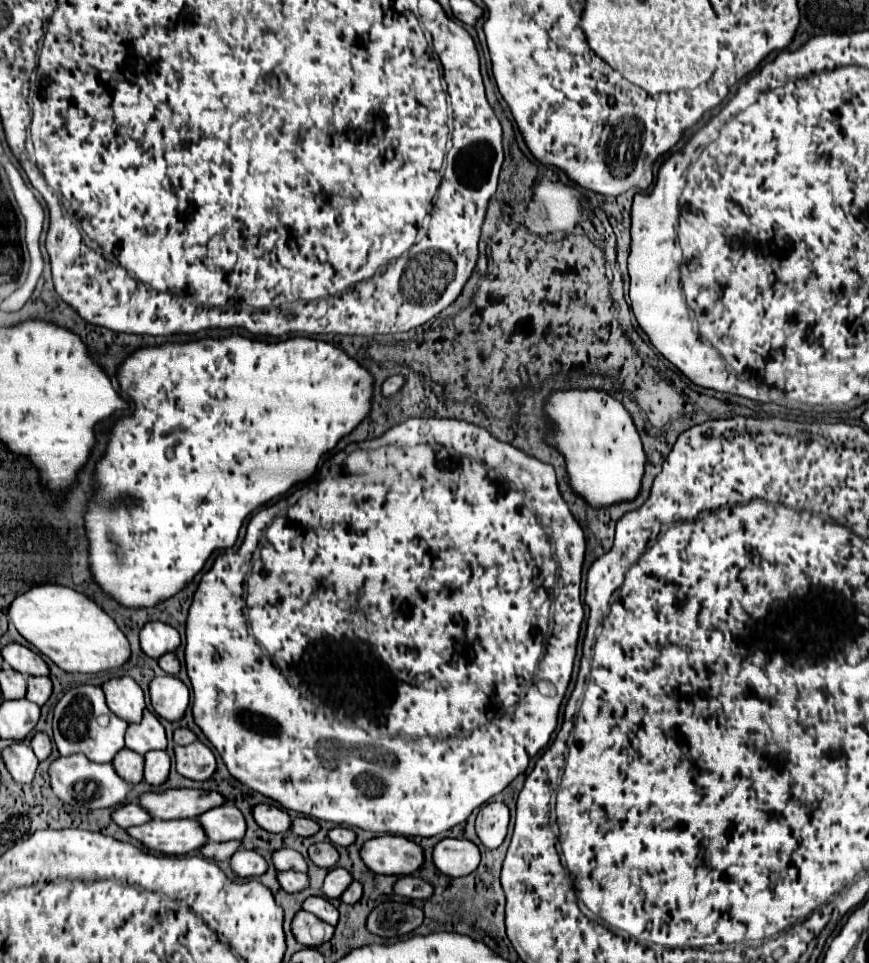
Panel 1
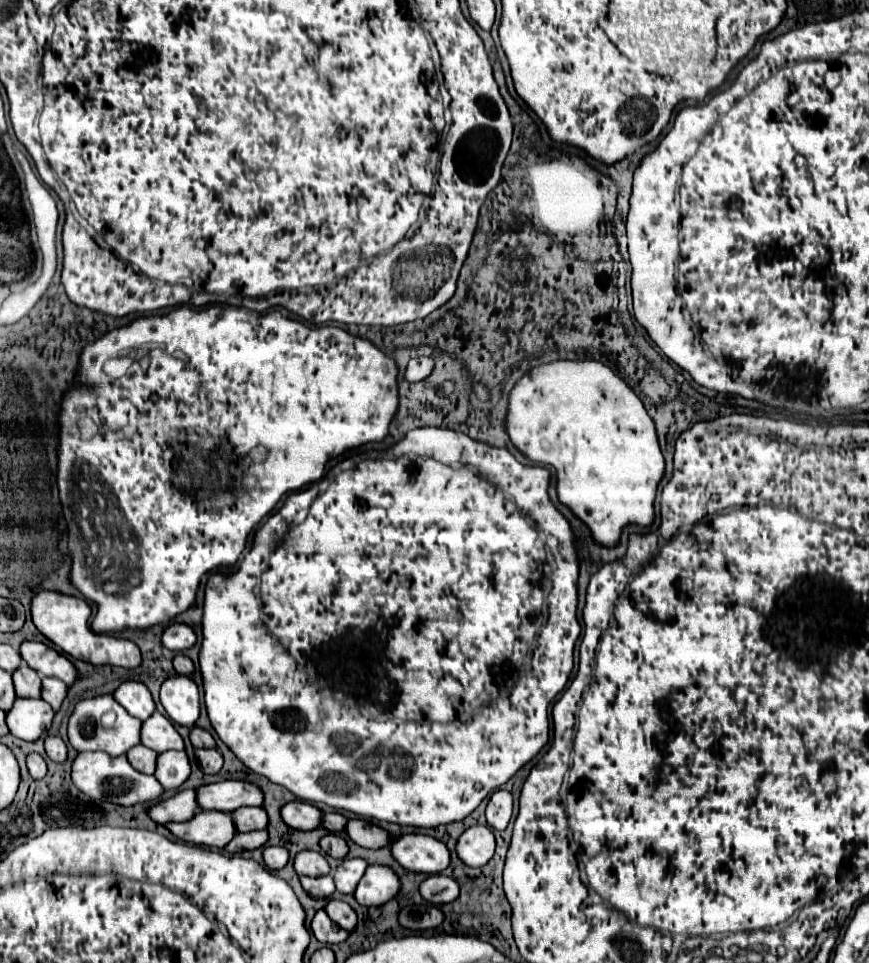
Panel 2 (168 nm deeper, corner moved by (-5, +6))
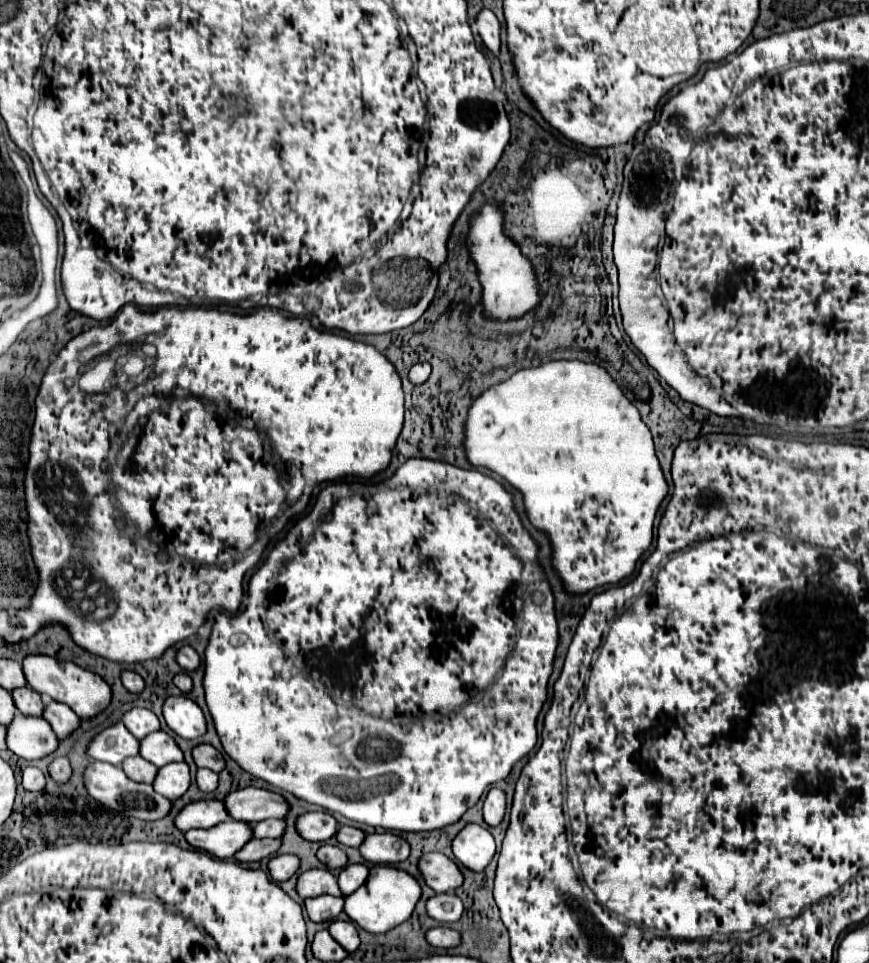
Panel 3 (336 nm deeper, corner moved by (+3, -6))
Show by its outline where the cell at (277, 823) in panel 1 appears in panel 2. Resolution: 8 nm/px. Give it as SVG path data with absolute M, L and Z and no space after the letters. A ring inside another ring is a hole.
M289 802L281 808L285 824L295 830L315 830L323 824L323 812L309 802Z

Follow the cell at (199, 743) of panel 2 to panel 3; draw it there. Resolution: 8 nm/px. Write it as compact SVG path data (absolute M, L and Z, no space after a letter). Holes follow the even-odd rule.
M197 744L193 748L193 760L199 768L209 768L213 772L221 772L225 768L223 756L211 744Z

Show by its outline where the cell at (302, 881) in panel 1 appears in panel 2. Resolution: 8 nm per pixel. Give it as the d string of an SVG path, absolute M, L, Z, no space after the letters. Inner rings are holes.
M331 876L301 878L301 884L311 898L331 898L333 892L335 892L335 882L333 882Z

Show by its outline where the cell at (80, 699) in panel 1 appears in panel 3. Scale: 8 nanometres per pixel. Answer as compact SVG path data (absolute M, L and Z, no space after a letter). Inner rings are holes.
M123 722L105 728L87 746L87 756L91 760L109 762L115 766L119 766L125 758L137 754L139 754L139 740L133 734L129 734Z

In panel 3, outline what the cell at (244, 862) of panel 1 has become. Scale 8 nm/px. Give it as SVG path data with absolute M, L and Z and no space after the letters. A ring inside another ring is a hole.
M281 854L281 856L275 856L269 860L269 874L275 882L283 882L283 880L289 880L297 868L299 868L299 858L293 856L293 854Z

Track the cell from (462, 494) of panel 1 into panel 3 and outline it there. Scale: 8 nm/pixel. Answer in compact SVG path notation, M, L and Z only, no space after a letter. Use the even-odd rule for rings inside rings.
M409 458L381 488L375 488L375 482L353 482L347 488L345 484L329 484L317 496L313 510L291 530L303 530L299 532L301 536L295 536L295 544L301 546L293 546L291 556L285 554L285 538L277 542L279 546L275 544L271 548L265 562L249 580L245 610L231 616L217 614L205 648L205 702L223 750L245 772L299 800L339 812L353 822L397 832L431 832L459 822L461 816L477 804L485 788L505 780L515 762L535 748L537 716L547 700L547 682L553 674L553 660L559 644L555 598L547 580L543 582L543 600L539 604L529 602L529 594L519 596L523 562L537 562L539 544L525 530L515 510L513 494L479 470L463 470L443 460ZM521 598L525 598L525 602L523 610L517 614ZM457 708L463 710L457 712ZM443 712L447 712L451 720L443 718ZM431 714L435 714L435 718ZM381 722L391 722L391 726ZM379 780L393 780L393 784L375 784Z

